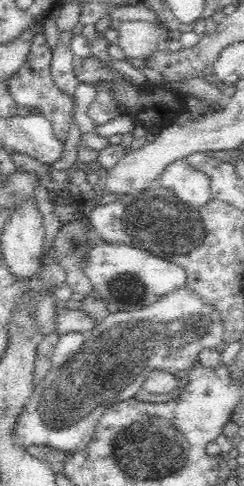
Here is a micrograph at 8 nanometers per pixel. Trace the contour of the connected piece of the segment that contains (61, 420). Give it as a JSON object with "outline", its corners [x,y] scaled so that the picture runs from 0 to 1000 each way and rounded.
{"outline":[[[758,588],[619,628],[447,644],[357,687],[340,712],[246,757],[213,755],[139,798],[74,862],[66,914],[107,926],[127,918],[172,916],[266,934],[344,926],[373,909],[393,872],[434,840],[549,821],[615,763],[652,757],[717,770],[787,757],[832,718],[881,718],[893,710],[914,710],[914,669],[898,648]]]}

